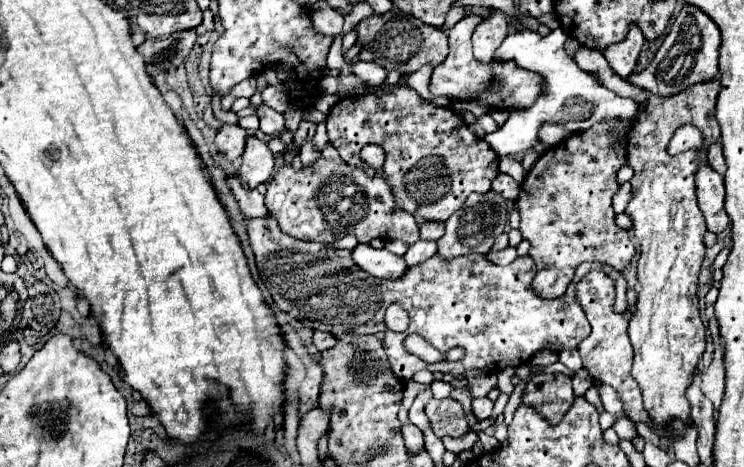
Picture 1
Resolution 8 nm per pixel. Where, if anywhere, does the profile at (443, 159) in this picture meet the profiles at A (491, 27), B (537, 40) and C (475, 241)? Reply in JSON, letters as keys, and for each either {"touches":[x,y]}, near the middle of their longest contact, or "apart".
{"A":"apart","B":{"touches":[489,145]},"C":{"touches":[464,202]}}

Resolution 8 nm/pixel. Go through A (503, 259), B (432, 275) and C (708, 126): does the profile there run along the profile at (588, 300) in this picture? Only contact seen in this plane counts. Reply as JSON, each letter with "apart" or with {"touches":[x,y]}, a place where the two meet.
{"A":"apart","B":{"touches":[583,307]},"C":{"touches":[632,374]}}

